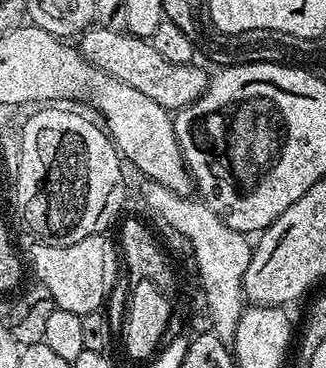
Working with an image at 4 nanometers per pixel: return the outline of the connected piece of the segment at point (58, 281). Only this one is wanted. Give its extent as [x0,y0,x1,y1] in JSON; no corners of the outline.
[30,233,120,313]

